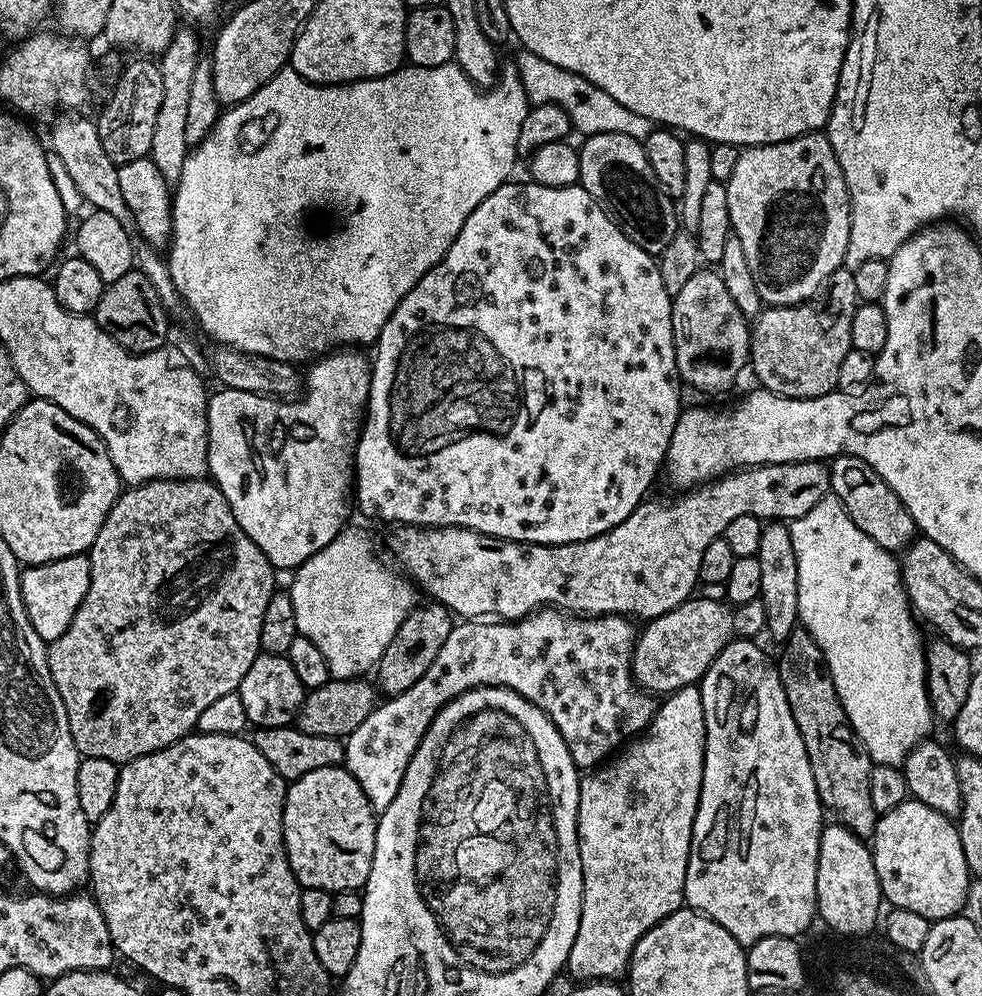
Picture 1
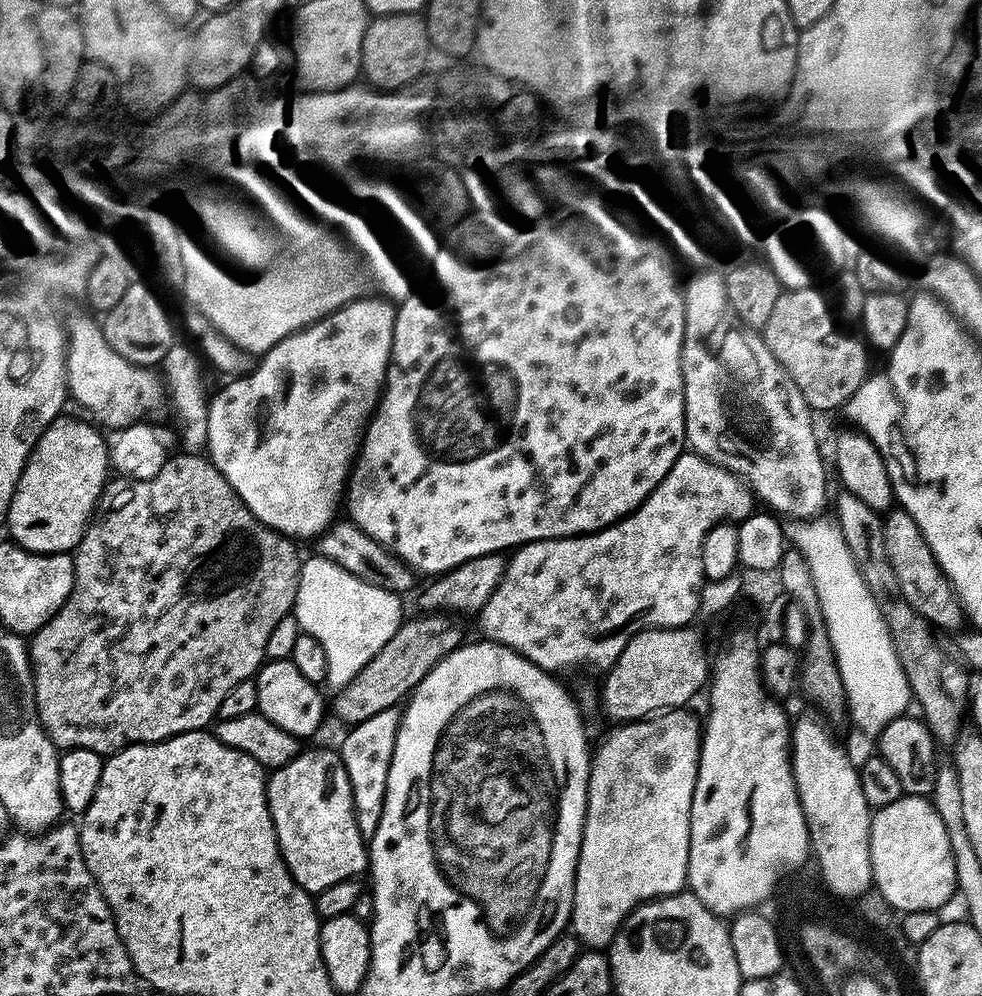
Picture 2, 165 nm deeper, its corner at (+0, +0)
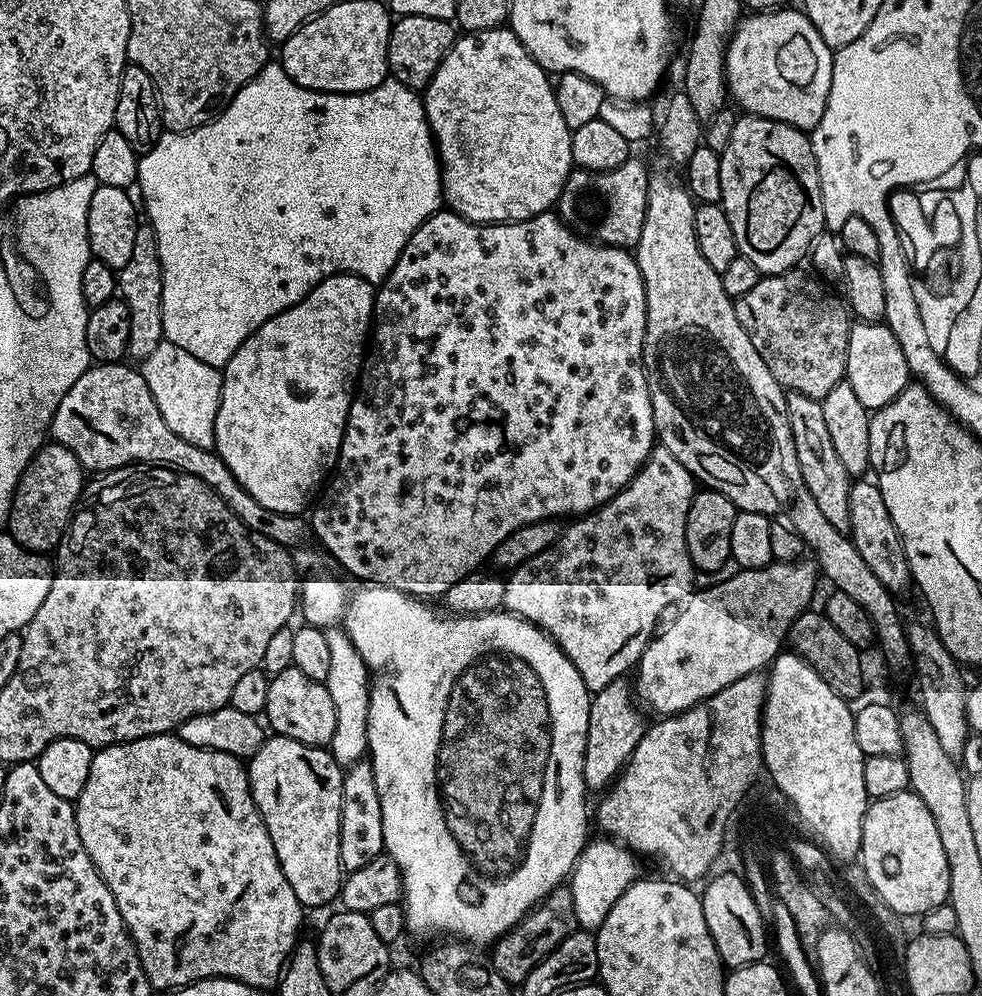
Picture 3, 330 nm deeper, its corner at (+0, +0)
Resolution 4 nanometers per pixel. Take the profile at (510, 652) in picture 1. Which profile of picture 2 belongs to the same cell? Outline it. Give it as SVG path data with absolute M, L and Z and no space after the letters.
M397 698L390 706L378 710L378 714L370 714L370 718L362 718L362 722L358 722L350 731L339 737L338 755L346 770L346 778L350 778L350 786L354 790L356 799L360 830L365 834L371 834L378 826L378 818L382 818L386 790L390 782L390 766L400 728L404 724L405 711L405 701Z

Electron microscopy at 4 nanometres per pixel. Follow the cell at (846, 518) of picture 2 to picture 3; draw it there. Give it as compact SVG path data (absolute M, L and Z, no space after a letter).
M788 392L787 397L790 430L794 438L794 450L798 454L798 466L802 470L802 482L806 490L810 490L810 498L818 502L818 510L822 510L823 517L839 532L847 533L851 529L850 490L853 477L848 475L834 450L834 441L826 427L826 417L822 415L820 401L801 392Z

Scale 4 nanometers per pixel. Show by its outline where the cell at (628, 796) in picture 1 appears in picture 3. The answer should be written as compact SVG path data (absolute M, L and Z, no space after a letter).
M612 838L599 839L589 839L585 844L575 866L572 867L570 877L576 922L584 930L599 928L606 914L610 914L614 902L618 902L620 895L635 884L641 875L640 868L636 865L637 857L623 843Z

